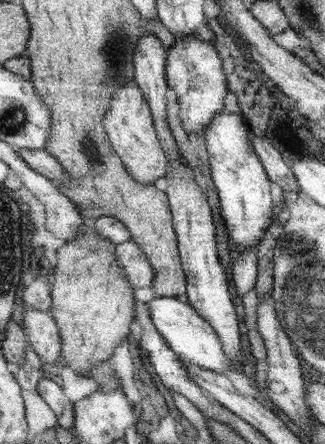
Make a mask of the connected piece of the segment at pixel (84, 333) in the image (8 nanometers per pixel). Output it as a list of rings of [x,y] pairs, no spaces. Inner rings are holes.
[[[91,222],[80,228],[76,239],[67,240],[58,250],[59,262],[54,270],[55,283],[52,287],[54,306],[50,310],[60,329],[63,348],[63,363],[75,374],[85,376],[97,364],[109,360],[117,346],[122,346],[131,334],[131,322],[136,318],[134,287],[124,268],[118,263],[116,244],[103,236]]]

